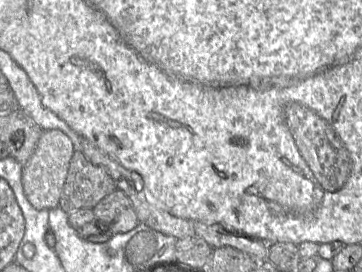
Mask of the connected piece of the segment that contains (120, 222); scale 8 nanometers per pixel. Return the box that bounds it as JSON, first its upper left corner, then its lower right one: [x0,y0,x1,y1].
[93,189,139,234]

